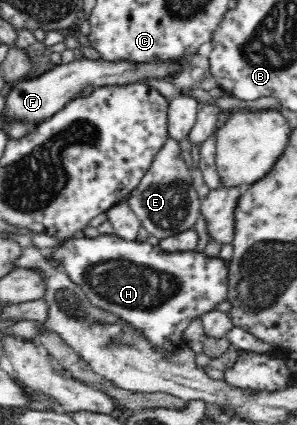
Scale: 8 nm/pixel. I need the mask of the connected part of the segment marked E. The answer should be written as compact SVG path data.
M168 139L165 146L159 150L159 153L156 153L151 168L143 177L139 187L131 193L128 204L134 214L141 220L142 227L145 227L149 234L159 240L180 235L194 227L193 225L197 223L197 219L200 216L200 199L193 188L192 170L187 169L182 159L179 142Z

